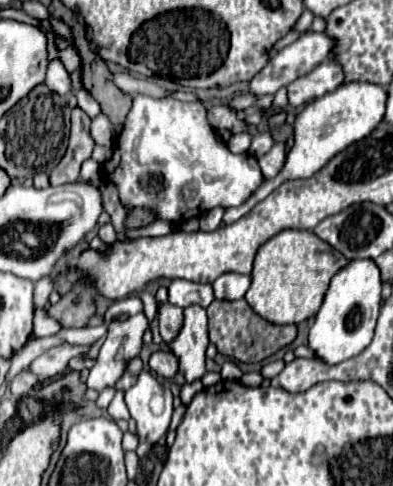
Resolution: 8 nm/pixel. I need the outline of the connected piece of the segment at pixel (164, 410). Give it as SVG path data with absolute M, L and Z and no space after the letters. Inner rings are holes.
M143 368L137 376L137 382L129 390L125 390L125 404L139 430L137 456L145 458L149 448L159 442L169 430L173 414L173 394L169 388L163 388L147 368ZM153 398L161 398L161 408L157 412L151 404Z

